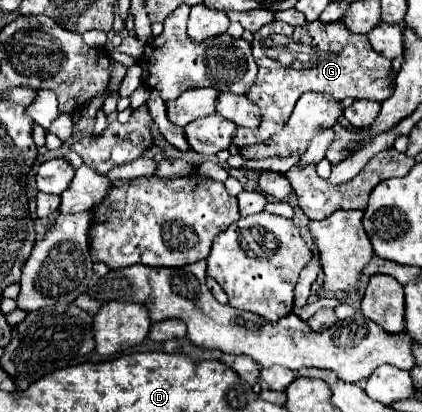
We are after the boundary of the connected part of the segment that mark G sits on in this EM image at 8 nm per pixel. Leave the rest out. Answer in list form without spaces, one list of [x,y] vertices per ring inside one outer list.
[[[275,20],[253,34],[251,46],[259,74],[247,96],[259,106],[263,120],[257,130],[237,130],[237,138],[233,138],[233,144],[237,146],[259,144],[281,132],[295,102],[307,90],[331,94],[339,102],[349,96],[357,100],[367,98],[383,102],[393,94],[389,88],[391,60],[377,54],[373,46],[369,46],[367,36],[351,34],[343,22],[309,22],[305,26],[289,26]]]

